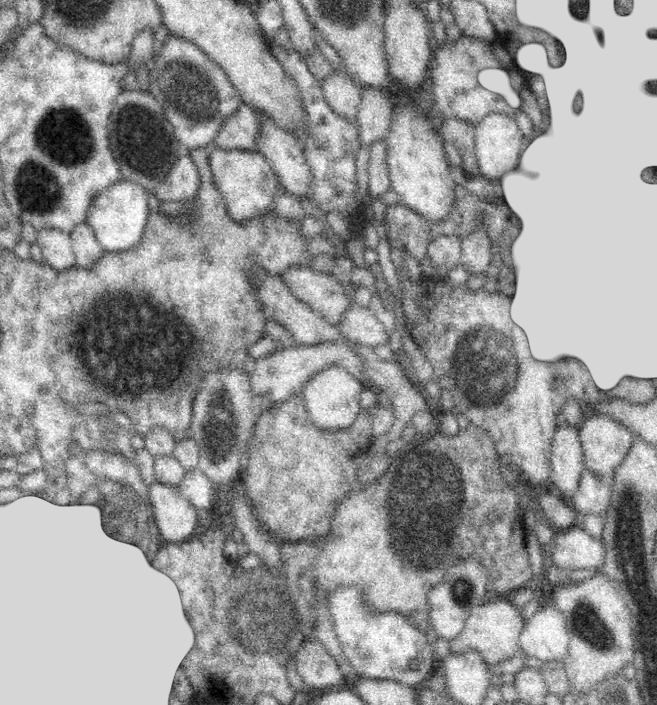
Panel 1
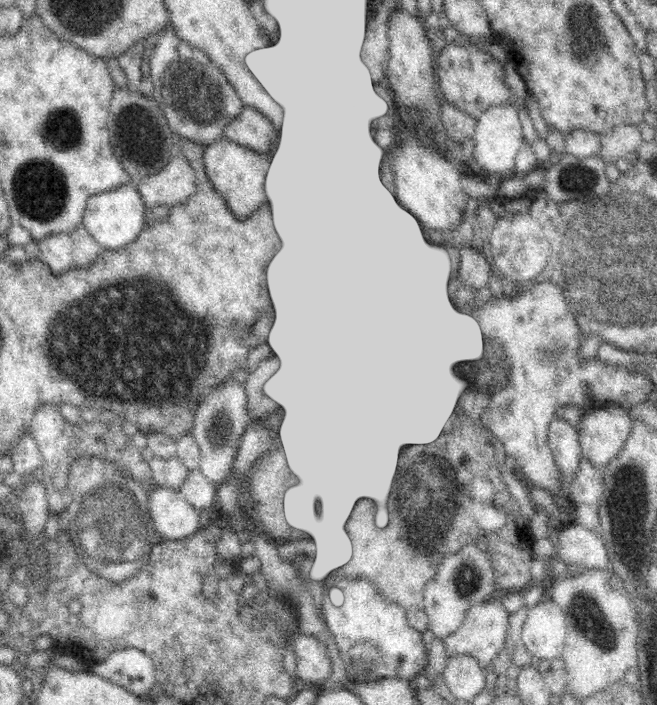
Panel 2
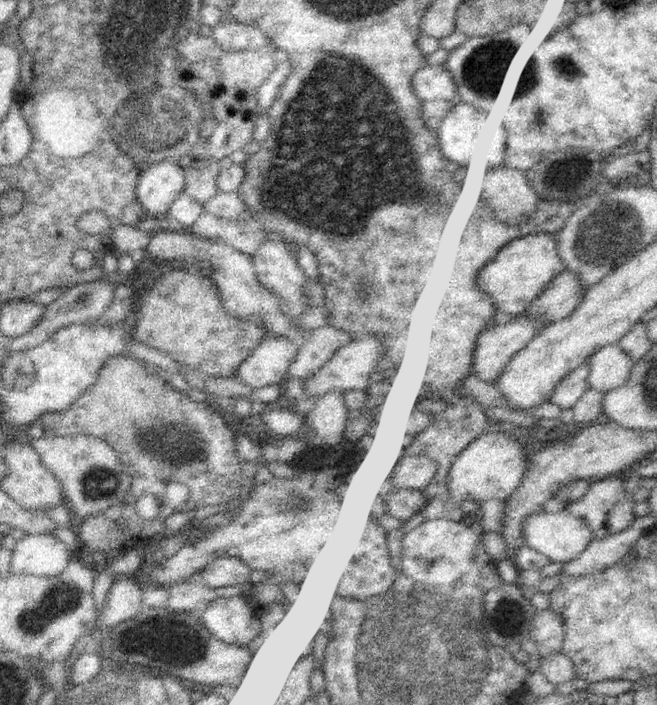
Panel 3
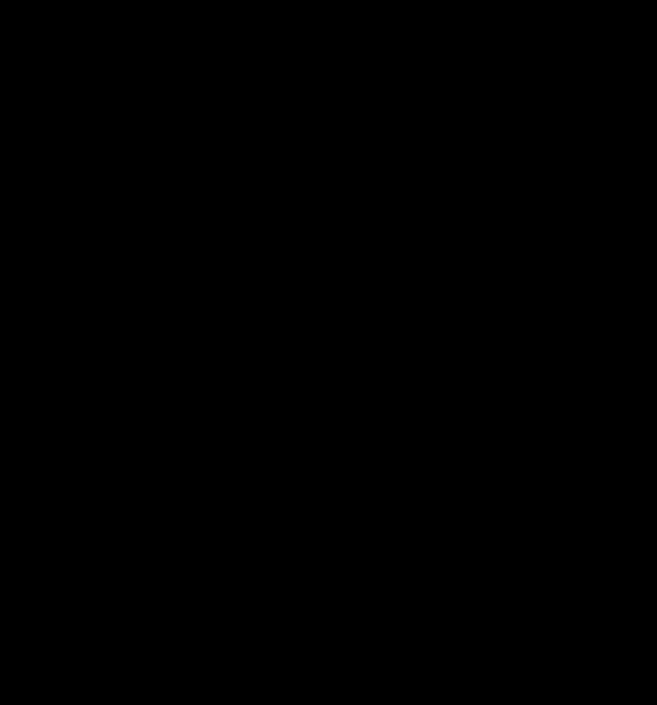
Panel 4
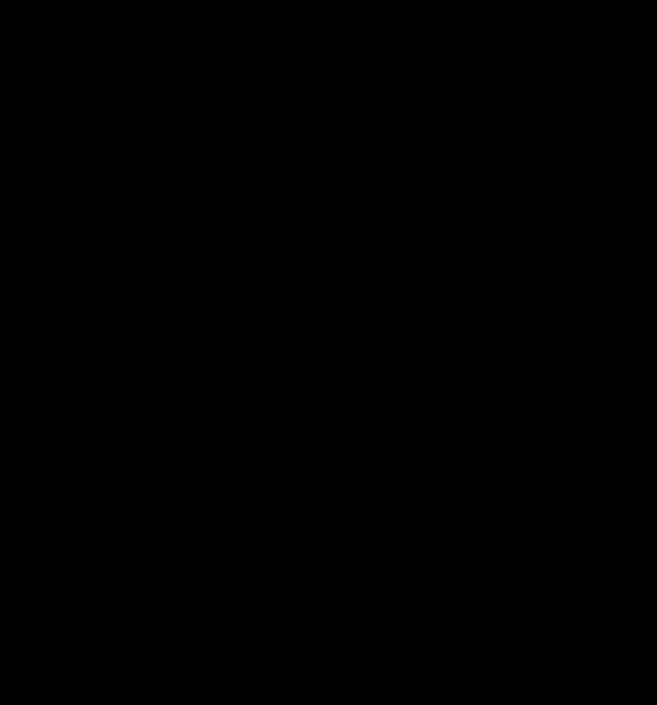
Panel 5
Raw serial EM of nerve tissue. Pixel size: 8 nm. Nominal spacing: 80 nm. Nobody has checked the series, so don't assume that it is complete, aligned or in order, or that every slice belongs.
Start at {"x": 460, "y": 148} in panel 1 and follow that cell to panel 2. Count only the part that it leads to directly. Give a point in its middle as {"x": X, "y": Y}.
{"x": 459, "y": 128}

